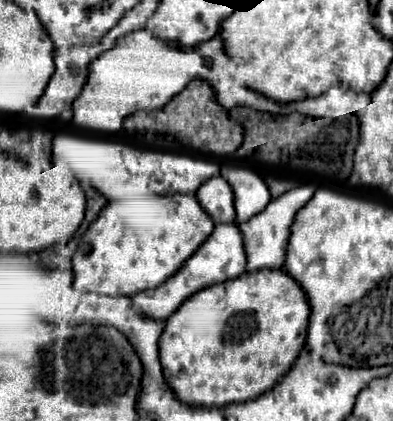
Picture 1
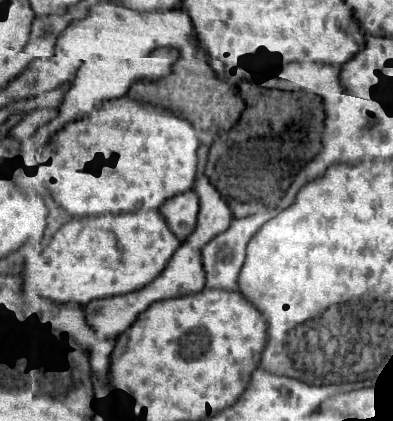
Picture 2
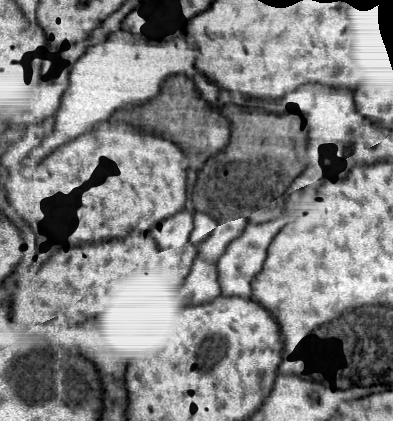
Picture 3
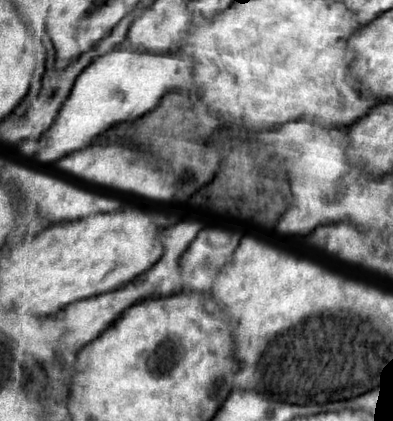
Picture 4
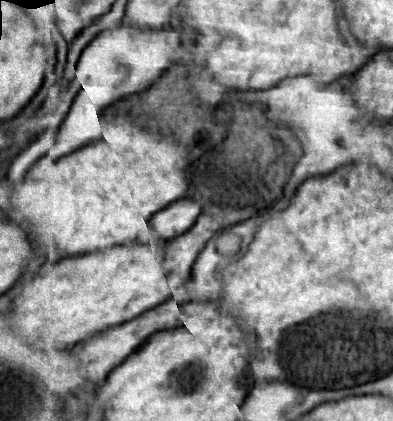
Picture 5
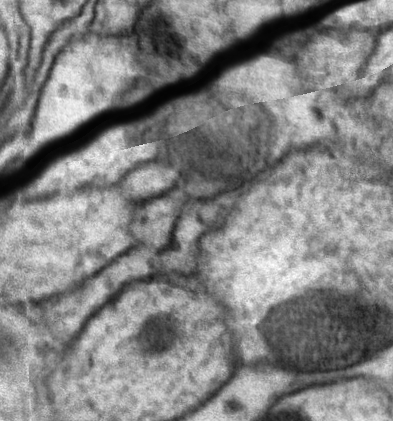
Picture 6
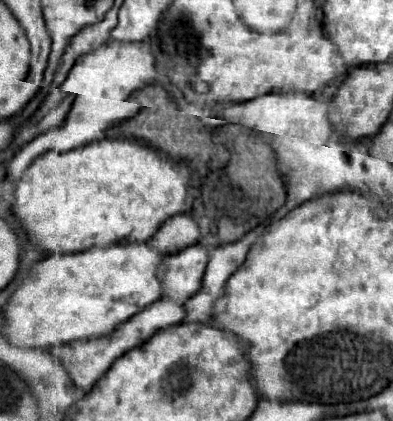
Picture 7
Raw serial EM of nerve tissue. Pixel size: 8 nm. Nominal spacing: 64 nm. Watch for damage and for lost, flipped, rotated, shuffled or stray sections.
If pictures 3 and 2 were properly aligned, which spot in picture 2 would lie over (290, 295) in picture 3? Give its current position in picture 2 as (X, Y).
(267, 292)

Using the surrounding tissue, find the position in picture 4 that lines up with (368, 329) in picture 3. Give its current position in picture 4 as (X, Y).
(332, 338)

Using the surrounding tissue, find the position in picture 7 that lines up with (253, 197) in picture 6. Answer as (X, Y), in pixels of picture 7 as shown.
(281, 235)

